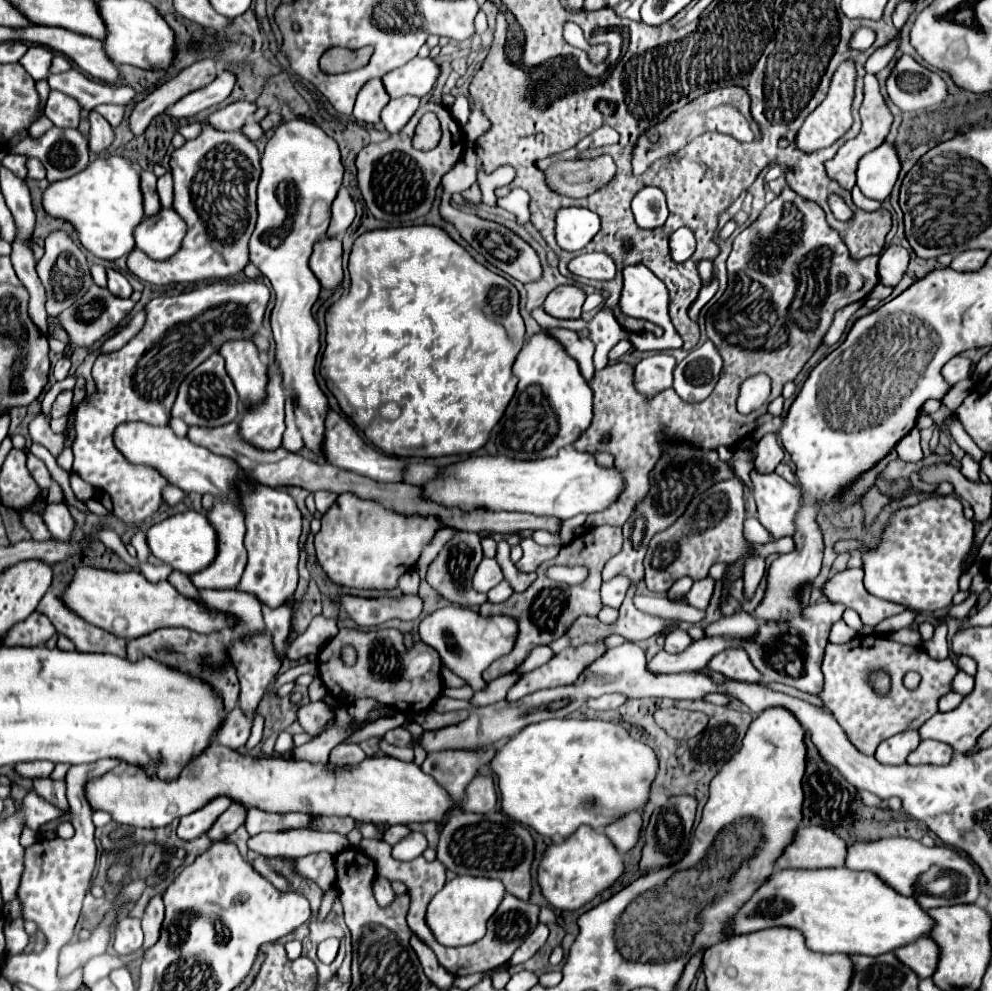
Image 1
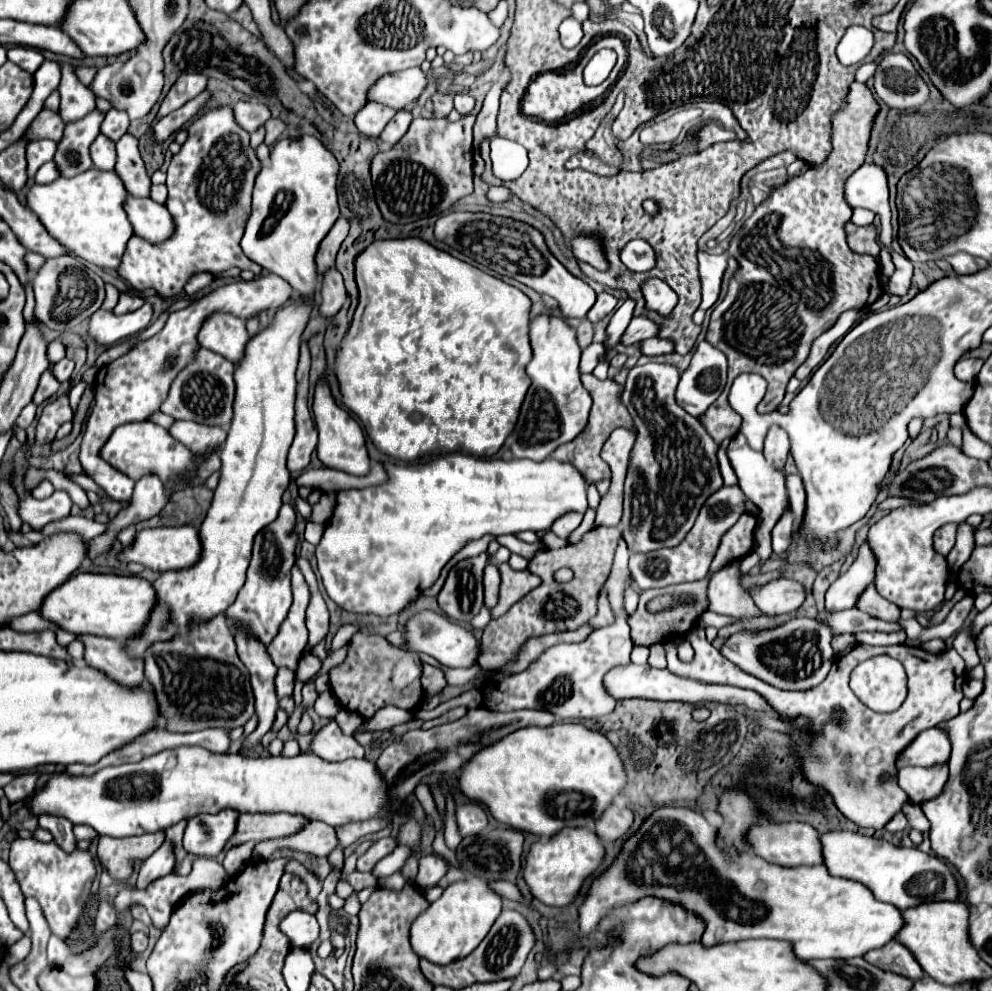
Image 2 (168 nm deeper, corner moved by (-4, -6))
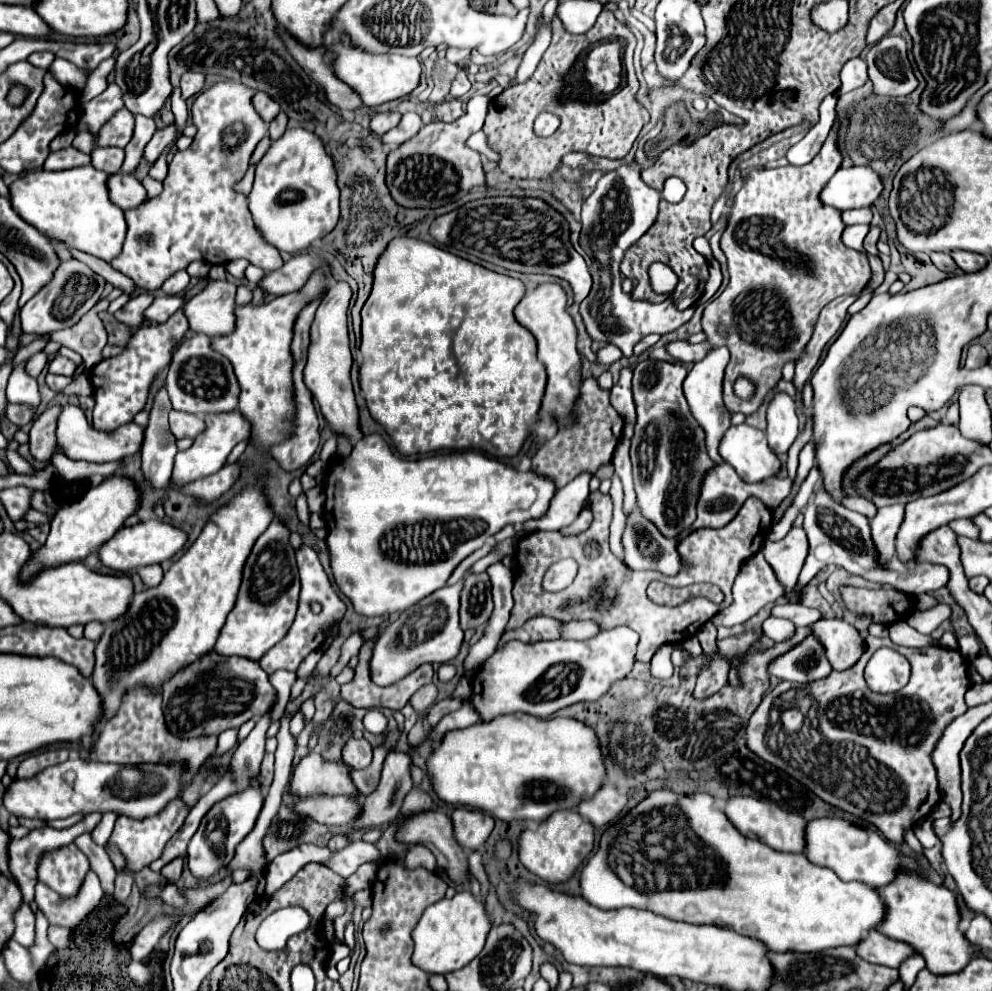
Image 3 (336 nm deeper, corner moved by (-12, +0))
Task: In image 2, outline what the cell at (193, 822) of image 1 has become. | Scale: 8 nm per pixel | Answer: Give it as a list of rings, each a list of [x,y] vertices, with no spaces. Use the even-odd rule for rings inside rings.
[[[223,809],[215,815],[195,815],[195,819],[189,819],[183,835],[185,851],[199,857],[217,857],[235,831],[237,815],[233,809]]]

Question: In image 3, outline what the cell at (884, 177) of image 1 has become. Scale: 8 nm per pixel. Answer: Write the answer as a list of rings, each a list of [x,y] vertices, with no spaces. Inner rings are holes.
[[[871,167],[839,169],[823,187],[819,201],[839,211],[871,207],[883,189],[881,177]]]

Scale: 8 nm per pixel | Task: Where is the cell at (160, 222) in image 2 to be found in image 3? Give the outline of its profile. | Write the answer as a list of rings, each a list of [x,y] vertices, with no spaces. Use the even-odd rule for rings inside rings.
[[[121,171],[115,175],[109,175],[107,189],[109,189],[109,199],[115,205],[119,205],[121,209],[135,209],[143,201],[147,201],[141,181],[137,181],[133,175],[127,175]]]

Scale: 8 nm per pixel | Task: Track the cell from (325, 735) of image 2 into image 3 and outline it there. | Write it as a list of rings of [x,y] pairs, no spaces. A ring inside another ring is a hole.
[[[351,737],[351,741],[347,741],[347,745],[343,747],[343,761],[347,761],[347,765],[351,769],[365,769],[371,765],[371,745],[367,739],[355,739]]]

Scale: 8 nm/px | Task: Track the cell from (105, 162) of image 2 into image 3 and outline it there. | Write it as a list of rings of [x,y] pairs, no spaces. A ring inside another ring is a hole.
[[[97,147],[93,153],[91,153],[91,159],[93,159],[93,167],[99,169],[99,171],[105,171],[105,173],[119,173],[121,171],[121,165],[123,165],[123,159],[125,159],[125,151],[119,149],[119,147]]]

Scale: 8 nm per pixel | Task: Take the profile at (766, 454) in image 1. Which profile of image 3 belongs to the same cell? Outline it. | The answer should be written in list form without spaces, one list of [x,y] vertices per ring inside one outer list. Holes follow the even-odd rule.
[[[775,391],[767,407],[767,441],[773,453],[787,453],[799,433],[799,417],[795,413],[795,401]]]

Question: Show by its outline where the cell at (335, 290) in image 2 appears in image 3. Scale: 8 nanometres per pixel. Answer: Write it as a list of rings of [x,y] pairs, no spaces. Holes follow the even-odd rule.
[[[339,281],[329,287],[327,295],[323,297],[313,325],[309,329],[309,351],[307,351],[307,363],[303,369],[303,381],[307,389],[317,399],[321,413],[329,421],[331,429],[335,433],[343,433],[349,437],[351,445],[357,445],[363,439],[363,433],[359,431],[359,413],[355,405],[355,395],[349,379],[351,369],[351,351],[349,351],[349,337],[347,337],[347,309],[351,301],[351,287],[345,281]]]

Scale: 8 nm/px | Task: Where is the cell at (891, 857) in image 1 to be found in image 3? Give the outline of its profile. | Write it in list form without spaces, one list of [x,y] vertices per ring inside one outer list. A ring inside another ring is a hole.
[[[823,817],[813,819],[805,827],[805,851],[803,855],[821,867],[833,869],[843,881],[861,881],[871,887],[883,887],[893,881],[899,865],[907,865],[911,871],[917,871],[917,863],[901,855],[893,843],[889,843],[875,829],[863,829],[841,817]]]

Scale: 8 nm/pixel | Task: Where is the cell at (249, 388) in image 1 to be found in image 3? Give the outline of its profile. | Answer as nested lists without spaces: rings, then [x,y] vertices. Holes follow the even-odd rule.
[[[207,277],[203,291],[193,295],[185,305],[189,327],[209,337],[231,333],[235,325],[235,285]]]

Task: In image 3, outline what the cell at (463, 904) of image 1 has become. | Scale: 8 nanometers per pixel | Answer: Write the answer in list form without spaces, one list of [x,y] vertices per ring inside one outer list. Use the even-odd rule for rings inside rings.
[[[459,891],[453,899],[441,899],[423,911],[423,917],[415,925],[411,963],[425,973],[451,973],[465,967],[485,945],[485,937],[491,929],[491,919],[485,905],[469,891]]]

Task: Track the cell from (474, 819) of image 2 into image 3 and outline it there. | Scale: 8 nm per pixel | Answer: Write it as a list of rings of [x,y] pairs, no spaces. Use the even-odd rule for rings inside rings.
[[[455,809],[451,813],[453,821],[453,835],[459,845],[469,851],[477,851],[493,831],[495,819],[489,813],[475,811],[475,809]]]

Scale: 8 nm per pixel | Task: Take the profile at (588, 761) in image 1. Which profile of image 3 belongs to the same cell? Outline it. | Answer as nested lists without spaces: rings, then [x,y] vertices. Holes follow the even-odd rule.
[[[527,713],[497,715],[491,721],[481,721],[465,729],[455,729],[443,735],[441,743],[427,757],[431,787],[437,797],[449,805],[469,805],[487,811],[501,821],[533,819],[543,821],[555,809],[575,809],[579,801],[589,799],[603,781],[603,757],[595,733],[587,725],[571,717],[541,719]]]

